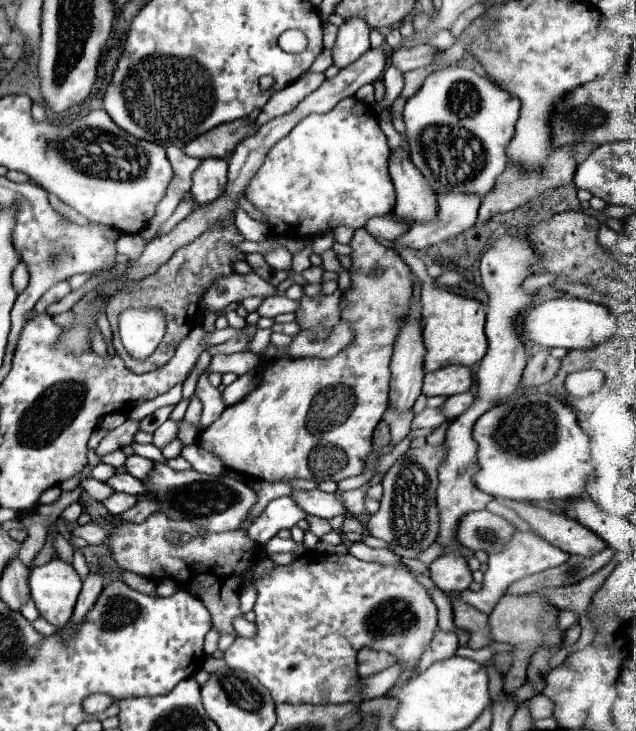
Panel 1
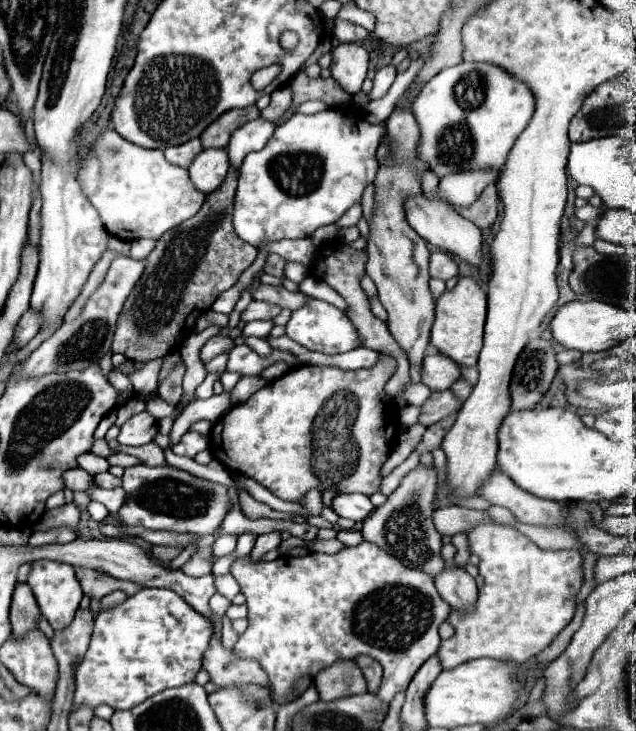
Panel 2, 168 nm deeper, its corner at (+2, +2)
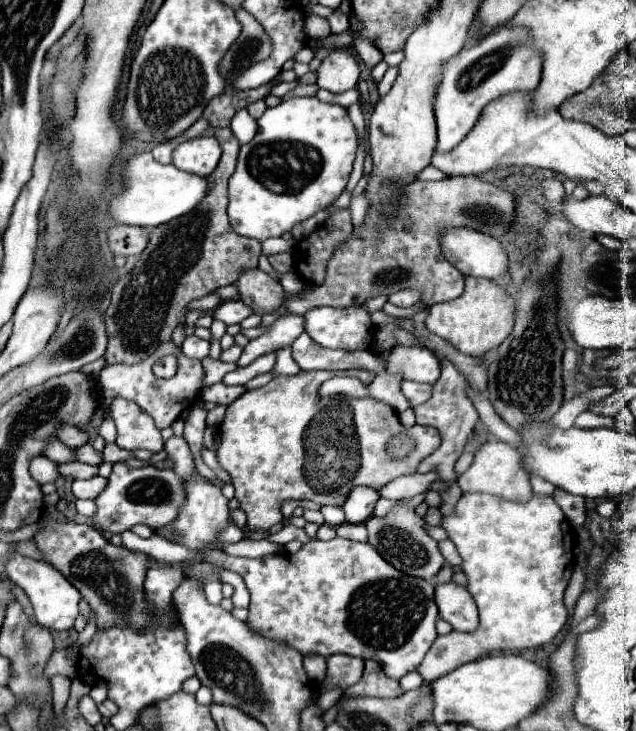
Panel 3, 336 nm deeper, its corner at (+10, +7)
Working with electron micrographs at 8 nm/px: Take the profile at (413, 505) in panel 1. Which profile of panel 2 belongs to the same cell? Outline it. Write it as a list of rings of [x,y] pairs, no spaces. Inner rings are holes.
[[[418,464],[412,472],[408,472],[400,486],[388,496],[388,500],[374,508],[370,516],[362,522],[362,536],[366,542],[372,542],[392,556],[398,556],[410,568],[418,568],[430,576],[436,576],[444,568],[444,560],[440,558],[442,536],[432,524],[434,512],[434,496],[436,496],[436,468]]]

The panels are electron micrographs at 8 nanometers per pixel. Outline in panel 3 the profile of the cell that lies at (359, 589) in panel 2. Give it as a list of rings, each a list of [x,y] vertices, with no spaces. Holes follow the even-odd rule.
[[[132,531],[120,535],[122,545],[134,551],[144,551],[156,561],[178,563],[202,559],[240,573],[252,595],[250,617],[246,621],[250,629],[284,641],[302,655],[318,653],[330,657],[342,653],[374,659],[382,665],[386,675],[400,679],[422,663],[438,637],[434,627],[438,617],[434,585],[400,573],[384,561],[370,543],[354,543],[340,537],[332,541],[312,539],[294,555],[278,553],[262,559],[246,559],[230,557],[216,549],[192,553],[158,535],[148,539],[142,539]]]

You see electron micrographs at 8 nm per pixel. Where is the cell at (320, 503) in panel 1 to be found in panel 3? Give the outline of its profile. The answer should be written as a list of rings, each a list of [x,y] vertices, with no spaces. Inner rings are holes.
[[[356,487],[356,491],[350,491],[342,507],[346,513],[346,521],[364,523],[368,517],[372,517],[372,511],[378,499],[380,499],[380,493],[372,487]]]

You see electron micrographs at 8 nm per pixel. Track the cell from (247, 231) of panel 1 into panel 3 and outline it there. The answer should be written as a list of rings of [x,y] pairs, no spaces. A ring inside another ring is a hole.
[[[240,109],[236,111],[236,115],[232,117],[232,123],[230,123],[230,129],[234,131],[236,139],[240,143],[248,143],[252,137],[254,137],[254,131],[258,129],[256,121],[250,117],[250,113],[246,109]]]

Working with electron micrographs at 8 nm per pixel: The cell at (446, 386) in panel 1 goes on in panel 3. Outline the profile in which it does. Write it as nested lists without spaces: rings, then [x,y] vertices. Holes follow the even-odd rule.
[[[396,345],[388,353],[388,373],[432,385],[440,375],[440,361],[430,349]]]

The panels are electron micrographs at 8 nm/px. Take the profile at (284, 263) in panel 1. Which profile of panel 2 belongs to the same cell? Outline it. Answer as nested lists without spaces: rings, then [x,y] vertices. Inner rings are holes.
[[[286,262],[286,266],[284,266],[284,276],[288,278],[288,280],[292,280],[292,282],[302,282],[304,280],[304,276],[306,276],[306,268],[302,266],[302,264],[298,264],[298,262]]]

